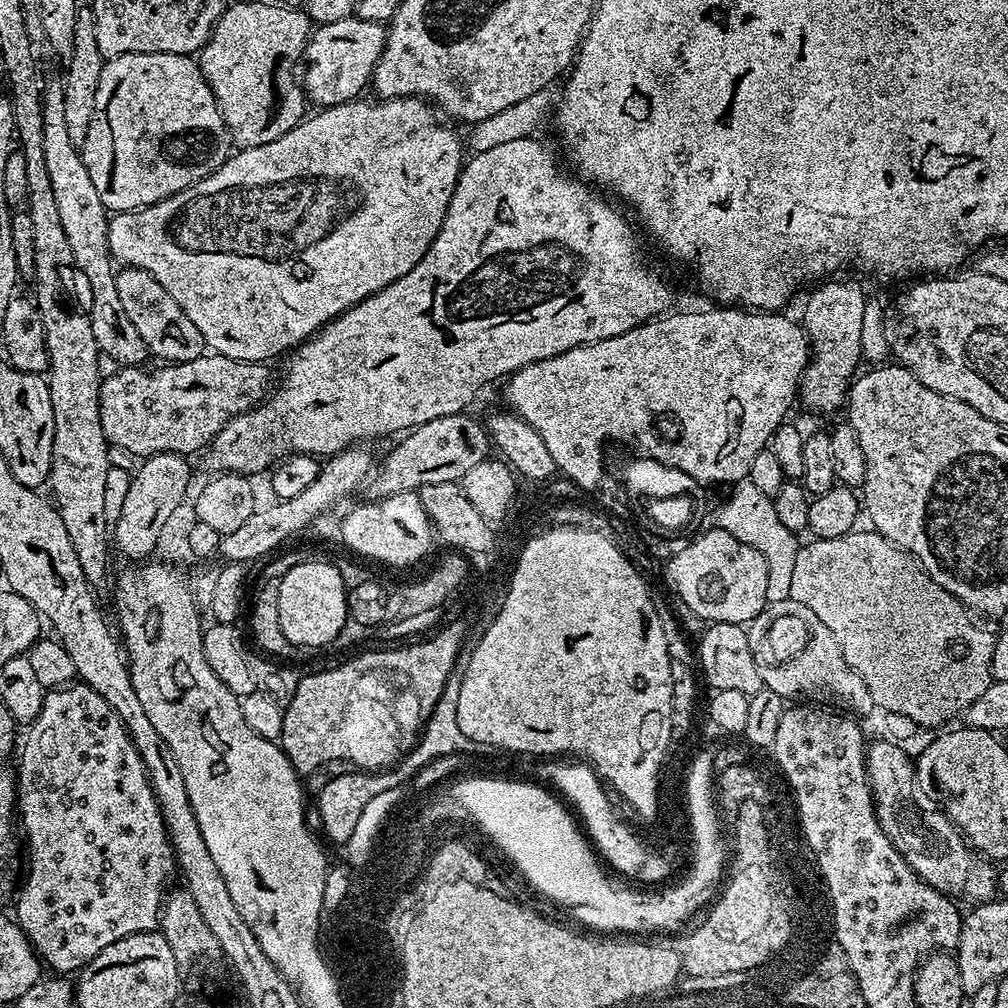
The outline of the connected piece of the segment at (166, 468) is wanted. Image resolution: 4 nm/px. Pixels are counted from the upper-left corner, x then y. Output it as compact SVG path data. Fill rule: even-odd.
M174 452L149 456L141 463L144 465L137 470L136 477L129 482L124 501L120 504L120 513L114 516L114 544L132 559L129 561L144 562L149 559L147 556L159 546L164 536L164 527L179 510L192 480L192 472L184 460L187 459L183 455Z

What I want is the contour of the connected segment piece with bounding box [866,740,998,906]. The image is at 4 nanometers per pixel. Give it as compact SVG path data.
M876 740L867 745L866 767L868 769L868 785L872 787L872 802L876 806L876 821L882 826L886 838L902 854L902 858L934 890L938 890L943 896L951 896L957 902L969 900L969 905L986 904L993 899L998 892L998 872L993 861L983 857L963 836L960 829L944 815L943 811L923 812L912 801L912 788L914 792L914 764L908 756L896 744L888 740Z

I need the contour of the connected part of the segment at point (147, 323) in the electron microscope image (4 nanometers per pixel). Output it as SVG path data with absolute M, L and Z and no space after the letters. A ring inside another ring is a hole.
M121 267L115 273L118 286L118 298L122 298L122 306L130 322L134 322L134 330L142 334L142 342L146 342L149 353L153 357L161 356L161 361L181 364L187 360L198 358L202 354L202 341L198 334L198 326L186 318L182 306L162 290L160 283L146 270L141 268Z

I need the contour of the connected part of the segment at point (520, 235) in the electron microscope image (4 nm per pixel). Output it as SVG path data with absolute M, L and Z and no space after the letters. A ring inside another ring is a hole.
M532 136L517 138L514 142L502 142L502 146L494 146L494 150L477 152L467 157L448 203L446 218L434 242L414 266L414 270L410 270L410 274L402 274L402 278L390 282L390 286L370 294L352 308L347 308L341 316L334 317L329 324L324 325L312 339L305 340L292 349L283 361L284 377L281 378L280 385L278 380L267 399L249 412L238 414L233 420L226 422L226 426L222 426L220 433L212 439L210 453L212 452L212 460L217 464L217 469L241 474L267 473L277 462L293 454L313 458L337 456L339 452L372 442L368 440L376 440L379 436L395 437L420 424L434 422L434 418L461 415L483 384L492 384L500 379L503 381L522 366L530 366L530 362L554 358L571 348L626 334L626 330L635 328L638 322L651 320L673 307L672 292L668 289L667 282L654 269L647 268L636 253L637 229L628 225L629 217L624 217L615 203L607 204L603 200L605 197L589 187L585 181L571 175L559 176L556 173L555 154L536 139Z

